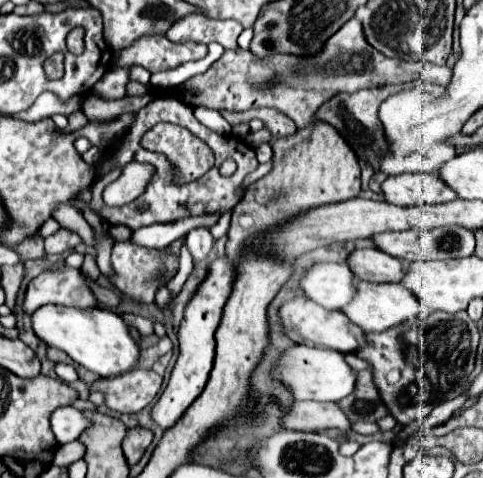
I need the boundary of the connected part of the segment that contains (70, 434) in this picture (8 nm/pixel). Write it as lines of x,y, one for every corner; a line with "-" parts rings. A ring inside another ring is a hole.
73,406
57,408
51,416
51,428
59,444
77,440
83,434
83,430
87,430
89,426
91,426
91,420

